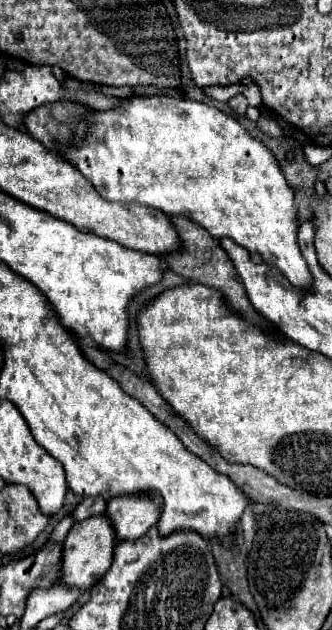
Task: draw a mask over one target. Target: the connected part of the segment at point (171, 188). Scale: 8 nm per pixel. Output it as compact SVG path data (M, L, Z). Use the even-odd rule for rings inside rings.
M136 92L124 106L108 112L96 112L82 102L70 100L46 102L32 108L22 118L22 128L50 152L68 158L108 202L142 204L164 210L170 216L190 218L214 238L228 236L242 248L258 252L262 260L276 266L294 288L306 290L312 286L312 274L298 246L298 208L294 190L288 186L274 154L262 142L252 138L232 116L218 108L176 96L148 96ZM82 142L84 152L70 150L66 154L68 148L80 148Z

